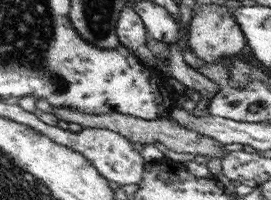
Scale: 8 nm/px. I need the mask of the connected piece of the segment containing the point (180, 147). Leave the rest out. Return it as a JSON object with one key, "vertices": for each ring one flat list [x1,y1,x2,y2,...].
{"vertices":[[52,107,52,110,53,115,55,115,57,119,61,119,66,123,78,123,82,128,101,128,114,131,131,142,133,147,143,147,153,144,154,141,159,141,161,145,164,145,167,149,171,149,171,151,175,151,175,153,193,153,193,155,203,155,209,158,219,157,219,159,225,155,230,155,223,150,225,144,211,139,211,137,199,135,199,133,195,133,195,131,189,131,189,129,177,125,175,121,167,116,147,121,133,117,133,115,115,113,115,111,103,115,91,115,91,113,79,113,79,111,69,109,69,107]]}

